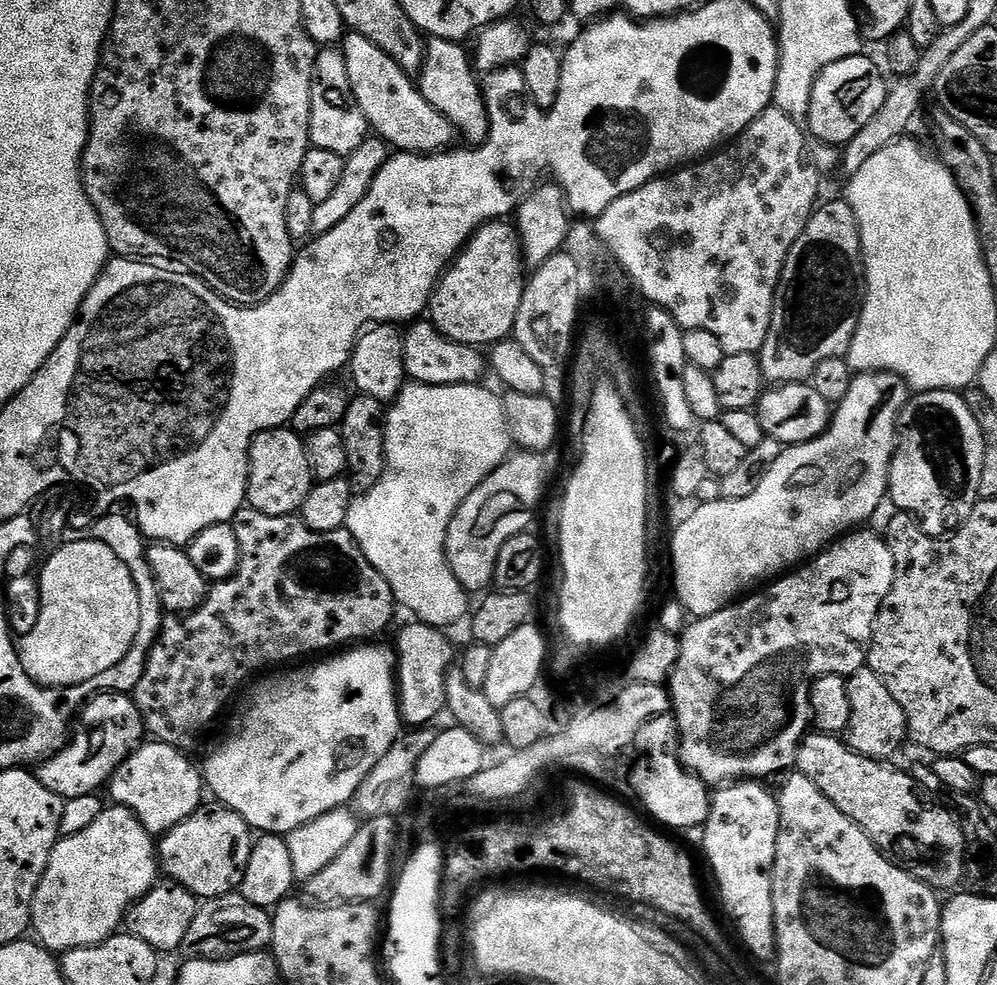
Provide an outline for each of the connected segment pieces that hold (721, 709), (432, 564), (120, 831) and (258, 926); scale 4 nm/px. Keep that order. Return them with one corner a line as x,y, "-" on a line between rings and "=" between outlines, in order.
856,530
843,538
837,539
823,552
811,557
803,566
773,579
767,585
769,588
765,592
757,591
755,594
745,595
739,602
733,602
727,608
718,610
714,614
693,619
680,632
678,636
680,653
672,670
672,675
666,681
666,687
672,699
670,712
672,716
676,715
676,728
680,731
678,759
693,776
698,777
705,785
724,786
729,782
742,780
760,782
768,778
764,776
772,776
775,772
785,771
784,773
787,773
795,765
796,749
806,735
804,724
800,721
800,711
805,711
806,700
803,695
796,696
796,691
804,683
805,687
809,682
818,679
819,676
843,676
847,678
853,676
858,669
865,667
866,637
872,631
872,623
876,620
876,612
880,609
880,602
884,598
884,593
888,591
888,586
894,578
896,567
894,566
892,551
888,548
887,539
872,530
860,531
864,530
=
415,382
405,383
404,389
400,391
400,395
395,400
391,401
390,407
386,412
386,419
384,420
383,469
372,480
370,487
367,490
361,491
364,493
361,496
359,493
348,506
347,530
358,542
362,554
366,554
366,558
372,563
374,570
378,570
378,574
382,574
382,578
386,578
386,582
394,594
397,605
401,609
405,608
406,611
413,612
416,615
413,617
419,623
429,624
431,628
439,628
441,630
448,630
451,624
458,623
463,616
465,619
470,612
470,603
468,604
468,599
470,599
469,593
454,578
454,574
447,563
448,555
444,553
448,527
458,510
458,506
462,506
464,499
510,454
510,437
508,435
508,423
504,417
503,399
499,395
495,396
490,389
484,387
480,384
430,386
429,384
418,384
=
119,806
105,807
104,812
98,814
98,818
94,818
94,823
86,830
82,830
82,834
66,836
56,841
54,850
48,859
46,870
40,879
38,890
32,899
32,922
30,928
33,933
36,931
37,937
35,936
35,939
53,954
63,954
70,950
74,950
75,948
94,946
95,944
101,944
103,940
109,940
110,937
117,935
119,928
116,927
118,927
119,924
121,927
121,925
125,923
129,908
131,908
132,905
137,904
150,889
156,887
158,883
156,872
158,876
158,848
154,843
154,837
136,821
135,816
133,816
128,809
=
239,894
213,896
197,907
194,922
182,938
179,955
188,960
222,960
244,952
263,952
272,943
272,918
267,908
246,902

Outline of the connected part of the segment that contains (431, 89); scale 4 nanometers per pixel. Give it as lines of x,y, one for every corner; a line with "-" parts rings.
431,37
426,44
424,62
420,65
418,87
426,98
426,102
430,102
434,110
441,112
451,122
457,133
468,139
465,141
469,145
479,146
488,141
490,108
485,101
481,81
474,71
469,49
467,52
464,47
463,43
455,40

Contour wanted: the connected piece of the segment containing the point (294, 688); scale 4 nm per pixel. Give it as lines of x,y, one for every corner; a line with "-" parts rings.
364,642
359,646
349,647
347,650
337,651
318,663
315,667
290,668
272,678
266,678
260,682
255,681
244,693
242,704
238,705
230,722
228,732
222,742
213,750
207,758
206,764
202,766
202,774
205,778
207,789
219,799
223,807
230,808
238,813
247,824
262,834
283,835
321,817
322,814
332,812
336,808
345,807
353,801
358,786
378,764
379,759
386,754
390,746
402,732
402,721
400,719
400,702
398,699
398,685
395,679
396,658
391,647
383,648
380,642

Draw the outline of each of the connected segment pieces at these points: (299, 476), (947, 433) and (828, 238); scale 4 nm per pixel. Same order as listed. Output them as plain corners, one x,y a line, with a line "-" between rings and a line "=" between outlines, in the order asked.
291,427
271,428
252,437
252,444
248,448
247,465
247,507
262,510
262,514
275,516
291,516
299,513
306,494
312,489
314,477
312,468
308,464
306,440
301,433
292,431
=
959,391
916,392
913,397
898,415
887,495
899,511
912,517
920,531
943,538
955,532
970,511
968,452
975,453
976,443
981,443
980,427
=
843,199
833,204
821,203
798,242
794,242
776,287
770,330
758,353
765,381
772,386
799,384
812,376
818,362
835,356
847,357
850,342
860,325
865,291
864,253
860,251
860,227
854,210

